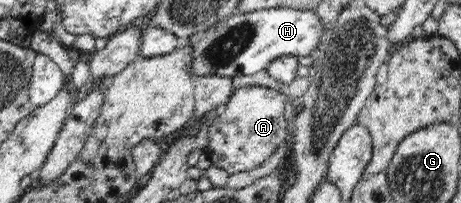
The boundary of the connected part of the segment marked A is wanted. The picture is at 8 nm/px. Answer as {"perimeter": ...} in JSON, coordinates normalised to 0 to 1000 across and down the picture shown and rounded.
{"perimeter":[[[540,419],[510,438],[451,631],[451,734],[445,754],[460,813],[499,862],[566,818],[623,670],[625,591],[614,567],[623,507],[618,458],[592,433]]]}

